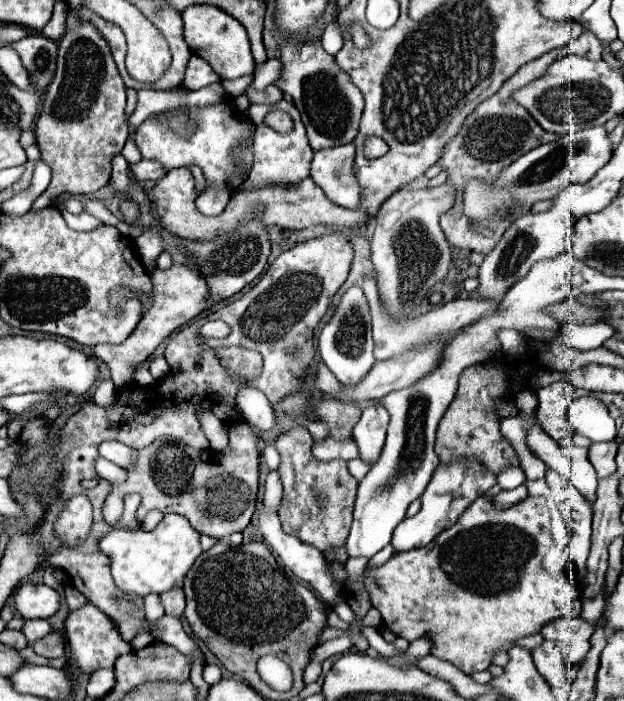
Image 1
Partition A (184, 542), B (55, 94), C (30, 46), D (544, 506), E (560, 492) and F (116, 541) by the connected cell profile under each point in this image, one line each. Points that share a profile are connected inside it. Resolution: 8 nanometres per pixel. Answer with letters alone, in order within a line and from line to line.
A F
B
C
D
E

